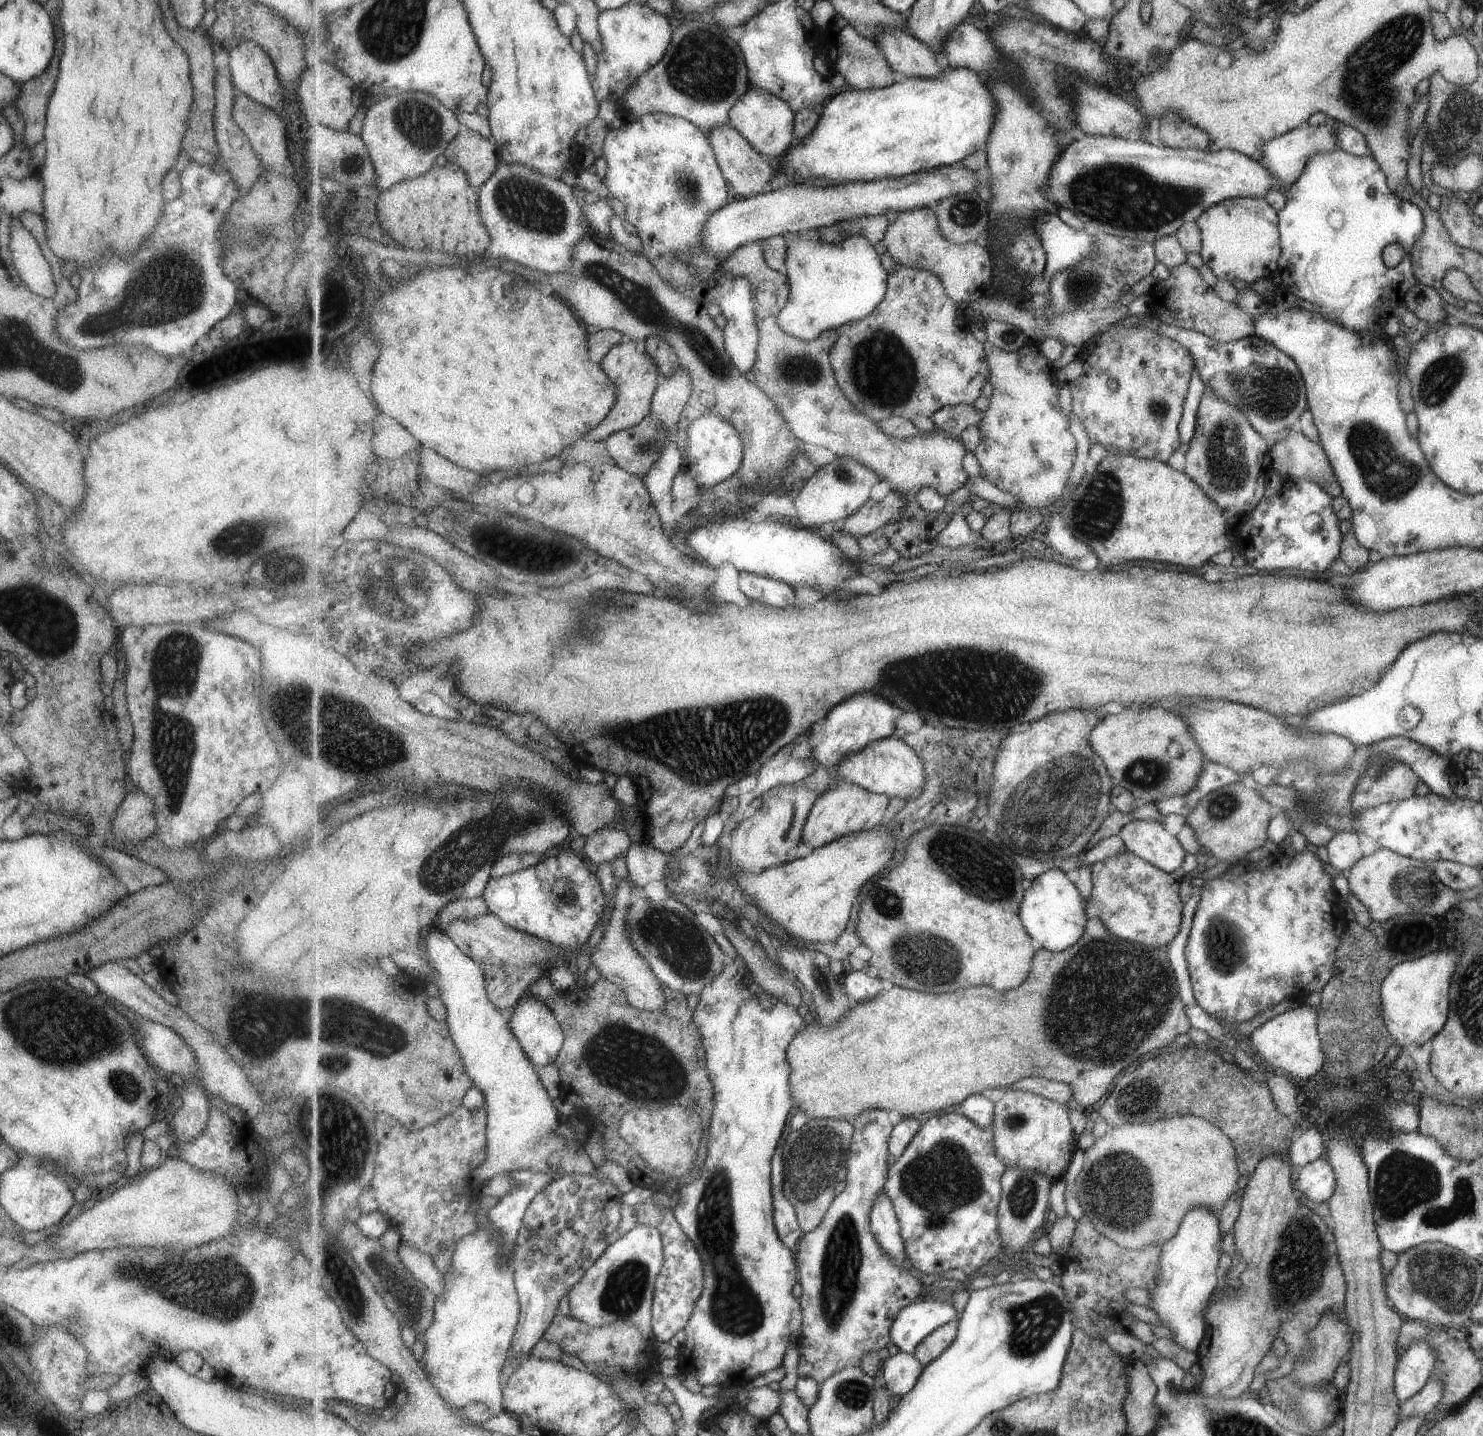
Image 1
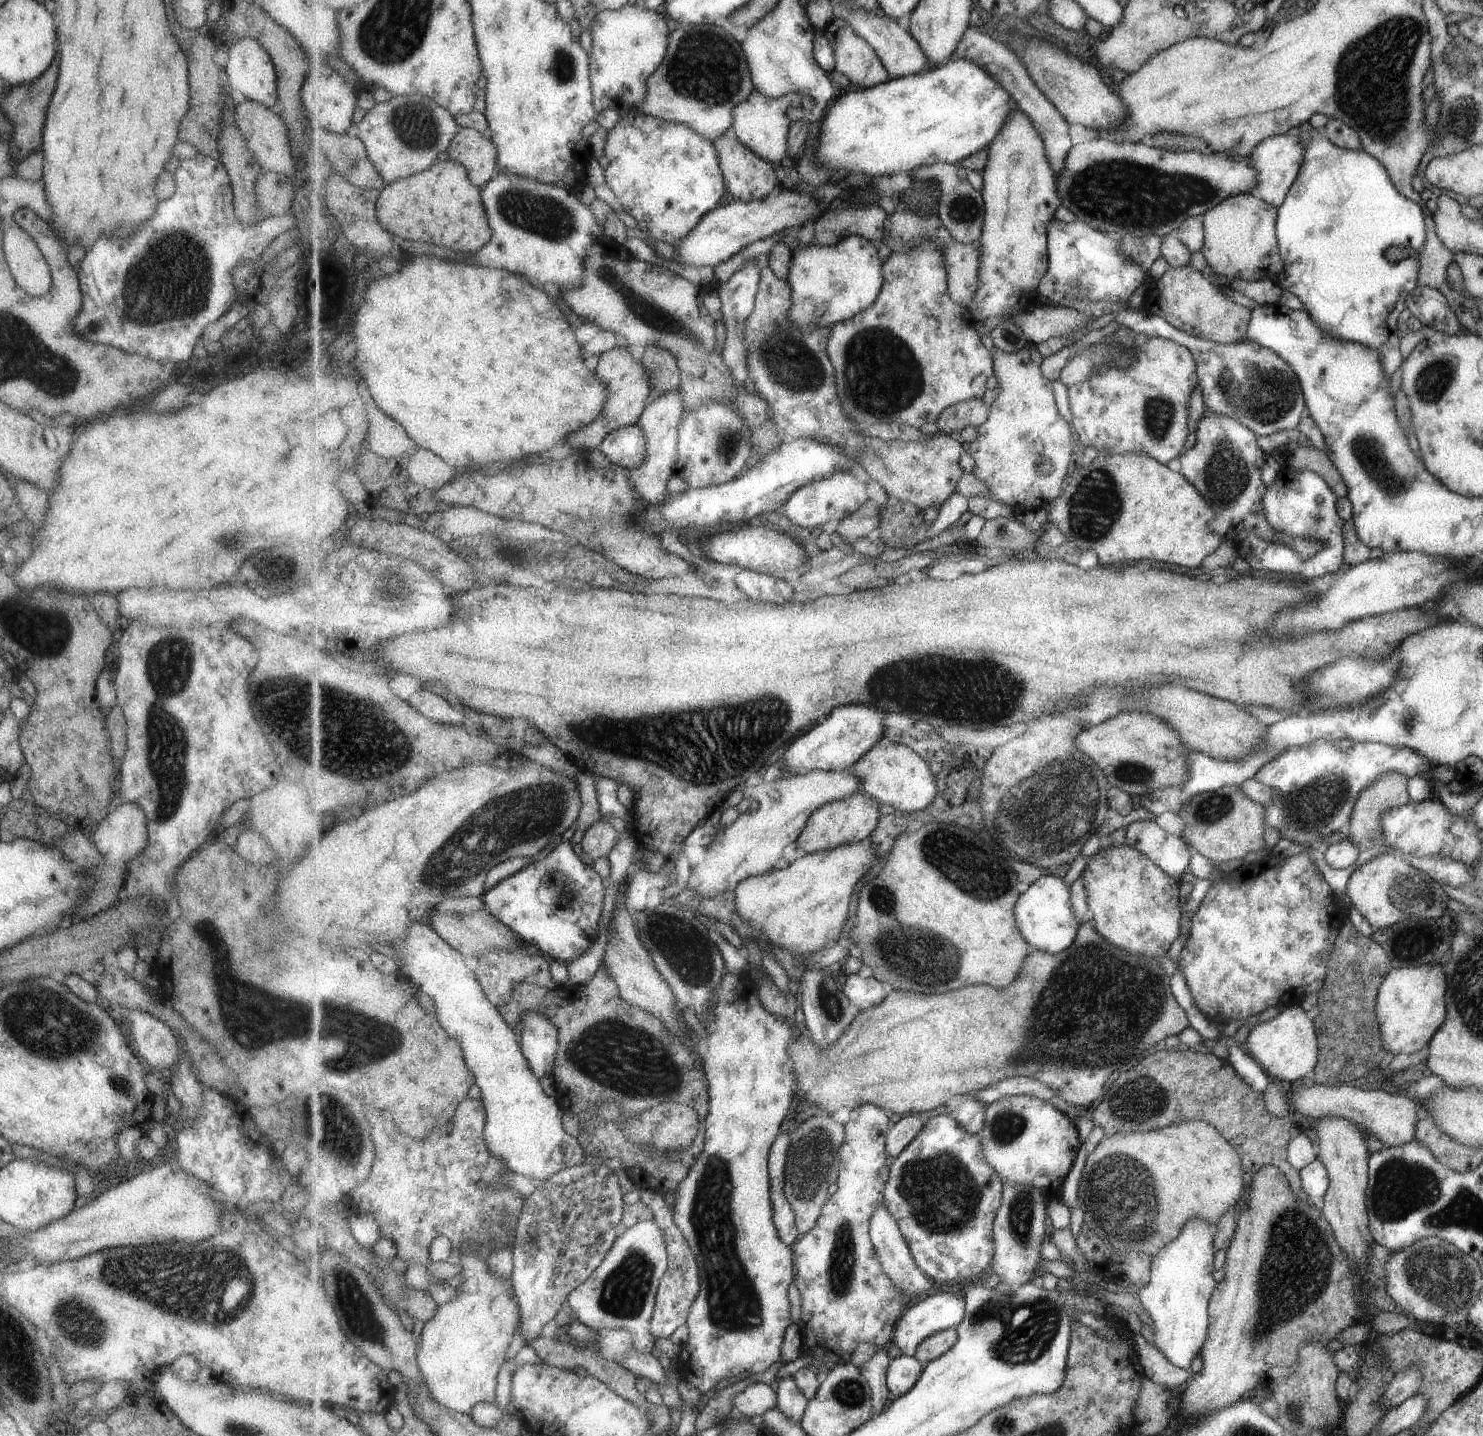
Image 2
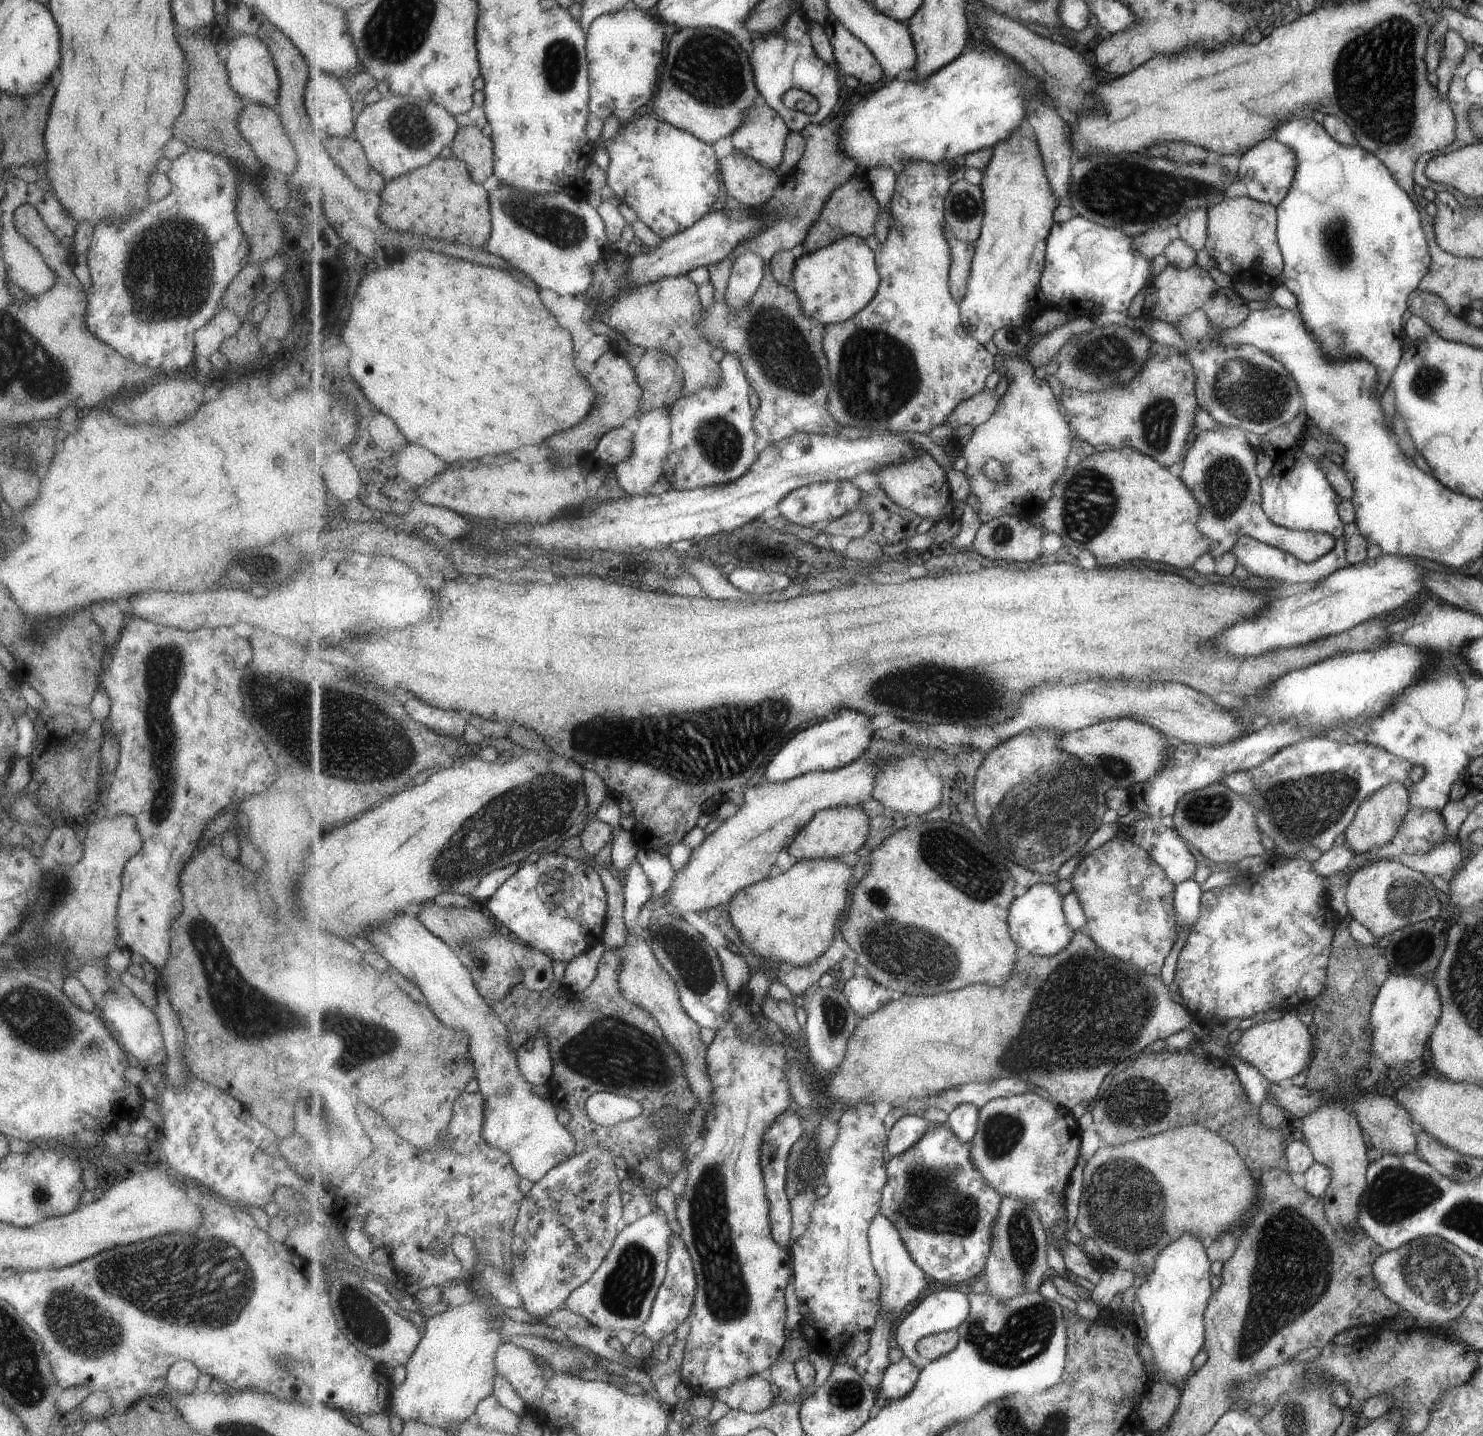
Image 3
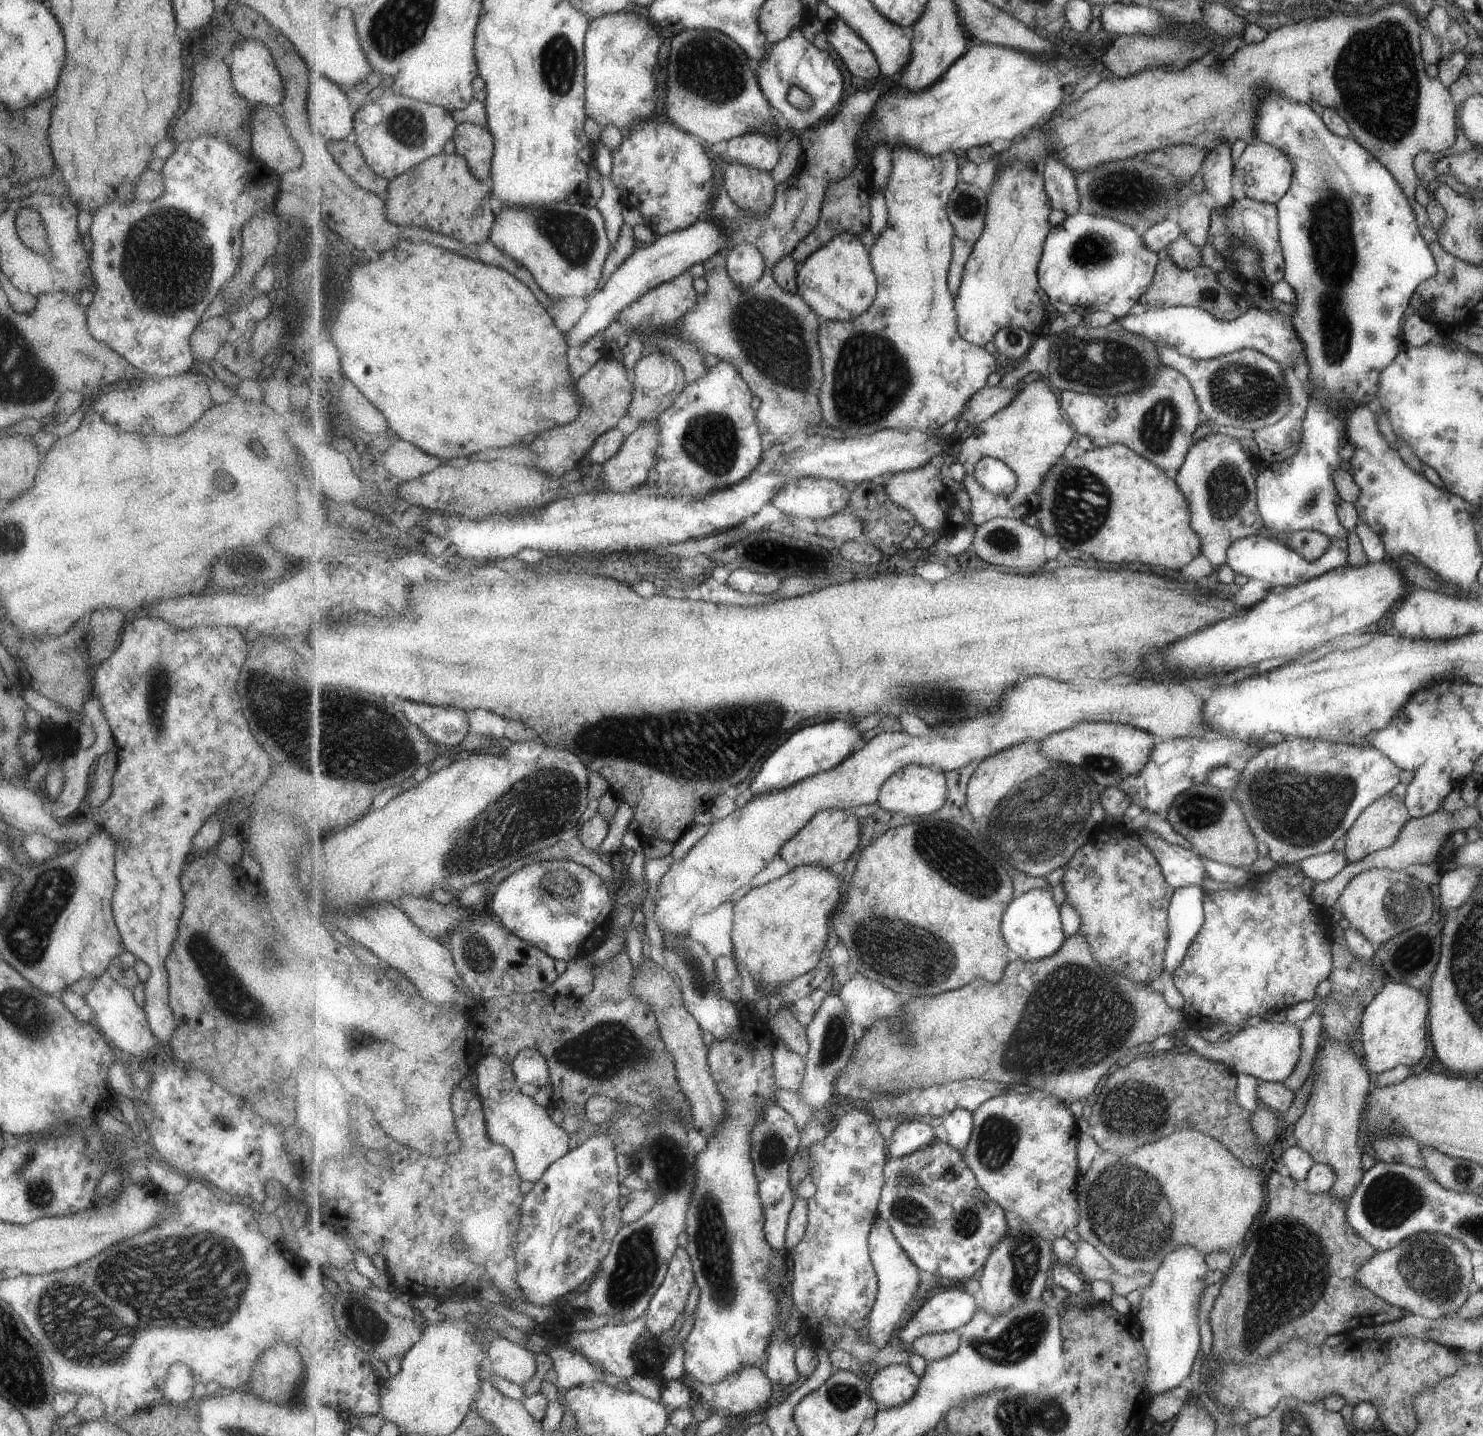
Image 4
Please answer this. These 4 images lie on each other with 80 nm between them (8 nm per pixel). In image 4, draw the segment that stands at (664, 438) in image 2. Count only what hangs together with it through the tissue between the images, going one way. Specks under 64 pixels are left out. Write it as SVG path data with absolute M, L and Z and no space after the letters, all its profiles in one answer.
M653 419L639 424L626 438L622 450L615 457L604 463L602 481L606 484L605 492L630 493L647 483L649 472L656 468L660 446L660 426L657 420Z

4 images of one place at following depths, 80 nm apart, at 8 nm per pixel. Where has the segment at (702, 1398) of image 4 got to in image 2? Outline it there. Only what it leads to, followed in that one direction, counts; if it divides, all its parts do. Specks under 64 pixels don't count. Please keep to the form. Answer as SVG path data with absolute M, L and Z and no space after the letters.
M761 1382L749 1385L742 1393L733 1396L735 1411L747 1418L763 1416L769 1410L778 1406L778 1391L775 1392L769 1384Z

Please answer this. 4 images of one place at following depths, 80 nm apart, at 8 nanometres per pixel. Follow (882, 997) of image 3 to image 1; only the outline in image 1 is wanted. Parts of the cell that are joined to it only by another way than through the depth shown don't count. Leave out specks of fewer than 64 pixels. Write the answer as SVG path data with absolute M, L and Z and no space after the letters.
M865 969L848 970L843 976L844 989L852 999L863 1002L877 997L879 993L890 991L895 985L881 977L872 978Z

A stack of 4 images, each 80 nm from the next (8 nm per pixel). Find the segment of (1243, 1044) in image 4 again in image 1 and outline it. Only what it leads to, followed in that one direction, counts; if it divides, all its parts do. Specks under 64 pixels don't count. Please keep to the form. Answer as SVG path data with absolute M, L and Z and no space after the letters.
M1300 1002L1296 1008L1275 1015L1249 1035L1252 1047L1260 1058L1273 1068L1285 1070L1298 1084L1309 1080L1323 1064L1320 1036L1317 1036L1317 1028L1315 1028L1317 1026L1315 1009L1317 1008Z

